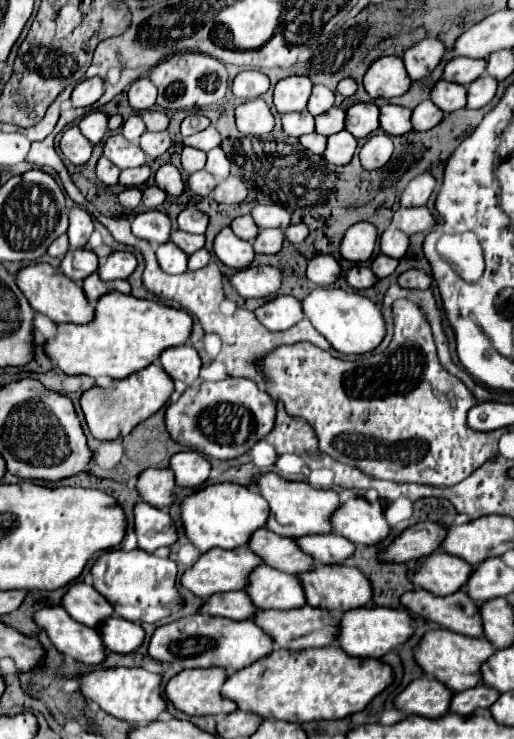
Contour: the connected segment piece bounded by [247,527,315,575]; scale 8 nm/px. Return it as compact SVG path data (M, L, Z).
M265 527L257 529L251 535L247 547L253 549L253 553L257 553L257 557L261 557L265 565L283 573L295 575L301 571L309 571L315 565L315 561L295 545L295 539L281 537Z

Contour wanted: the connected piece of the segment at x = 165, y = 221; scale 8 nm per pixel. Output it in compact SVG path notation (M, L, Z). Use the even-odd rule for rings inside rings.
M145 211L133 219L131 231L139 239L145 239L153 245L161 245L161 243L169 241L171 221L161 211Z

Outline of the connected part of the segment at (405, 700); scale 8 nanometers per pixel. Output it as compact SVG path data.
M423 675L413 679L393 701L395 709L405 715L421 715L421 717L441 717L449 711L451 691L439 683L437 679Z

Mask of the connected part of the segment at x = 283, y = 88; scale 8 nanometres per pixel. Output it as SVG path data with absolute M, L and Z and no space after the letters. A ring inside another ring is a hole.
M293 75L293 77L281 79L275 85L275 91L273 91L275 109L279 113L303 111L307 107L307 99L311 95L311 87L313 87L313 83L309 81L309 77Z

